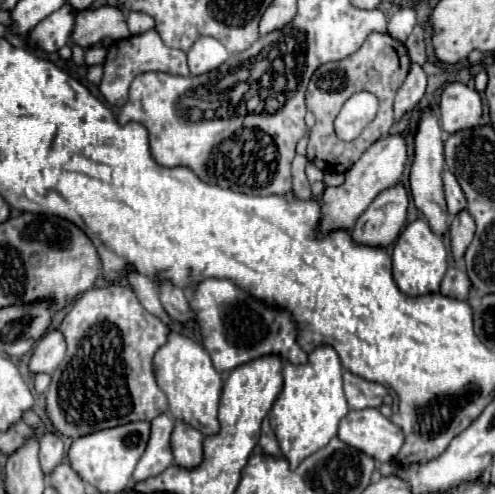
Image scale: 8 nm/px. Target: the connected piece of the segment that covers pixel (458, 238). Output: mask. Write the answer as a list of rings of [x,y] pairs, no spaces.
[[[468,210],[458,212],[456,216],[452,216],[452,222],[450,222],[450,244],[452,244],[452,254],[454,254],[456,260],[462,260],[468,244],[474,238],[474,230],[476,230],[476,226],[474,226],[474,220],[468,214]]]

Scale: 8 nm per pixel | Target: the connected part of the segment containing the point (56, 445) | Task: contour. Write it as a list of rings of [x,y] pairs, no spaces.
[[[46,432],[40,438],[40,464],[44,474],[48,474],[56,464],[60,464],[64,454],[64,442],[58,434],[54,432]]]

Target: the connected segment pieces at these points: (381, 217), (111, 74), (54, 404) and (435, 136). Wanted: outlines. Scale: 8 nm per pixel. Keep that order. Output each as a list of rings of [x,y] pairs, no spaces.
[[[398,182],[392,188],[382,190],[368,210],[356,220],[352,228],[352,238],[368,246],[388,246],[394,242],[406,222],[408,194]]]
[[[148,30],[144,34],[118,40],[108,48],[108,54],[106,54],[106,60],[104,60],[104,76],[102,76],[102,82],[100,82],[100,92],[102,92],[102,96],[106,98],[108,104],[120,108],[128,100],[128,88],[130,88],[130,82],[134,80],[134,76],[150,72],[150,70],[188,76],[186,52],[176,50],[176,48],[168,48],[162,42],[162,38],[158,36],[156,30]]]
[[[110,284],[106,288],[92,288],[84,292],[62,320],[60,332],[68,342],[68,352],[56,368],[54,380],[50,382],[46,394],[46,410],[56,432],[68,438],[78,438],[134,420],[150,422],[156,416],[168,412],[168,400],[152,374],[152,356],[166,342],[170,328],[162,320],[156,320],[156,316],[150,312],[144,312],[144,306],[140,300],[136,300],[132,288]]]
[[[428,108],[420,120],[418,134],[414,140],[414,162],[410,170],[410,192],[414,198],[416,208],[426,216],[432,232],[438,236],[444,236],[448,232],[448,210],[444,200],[444,188],[442,188],[442,170],[444,170],[444,148],[442,148],[442,128],[436,118],[436,114]]]

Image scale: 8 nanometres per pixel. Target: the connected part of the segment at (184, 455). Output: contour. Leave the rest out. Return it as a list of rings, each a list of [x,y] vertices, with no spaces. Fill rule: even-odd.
[[[174,420],[172,430],[172,452],[174,462],[184,468],[194,468],[202,462],[202,432],[192,428],[190,424],[184,424],[182,420]]]

